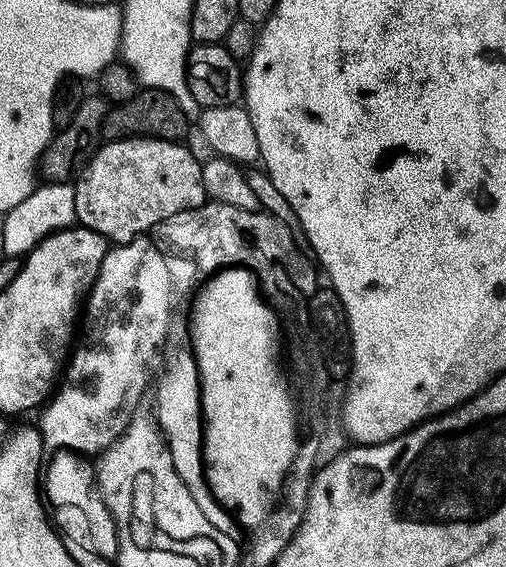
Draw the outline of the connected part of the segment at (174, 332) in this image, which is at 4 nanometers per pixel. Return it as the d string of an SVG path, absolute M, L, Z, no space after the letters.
M175 316L170 324L168 339L163 353L163 365L157 380L157 408L155 415L160 424L164 439L174 455L173 467L178 477L189 492L195 504L199 504L199 512L207 516L219 532L223 532L233 539L240 539L243 528L237 519L217 501L211 492L209 482L205 478L205 464L203 461L203 419L201 416L201 376L197 372L197 362L193 355L192 331L188 319Z

